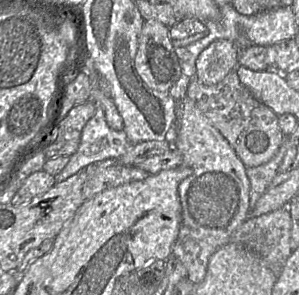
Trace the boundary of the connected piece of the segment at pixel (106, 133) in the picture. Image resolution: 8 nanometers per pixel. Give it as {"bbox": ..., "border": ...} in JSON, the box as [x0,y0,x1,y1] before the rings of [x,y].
{"bbox":[54,106,131,182],"border":[[[97,106],[95,114],[85,124],[79,146],[67,165],[54,176],[55,182],[65,181],[89,164],[105,159],[119,159],[131,147],[124,130],[114,130],[106,121],[104,110]]]}

